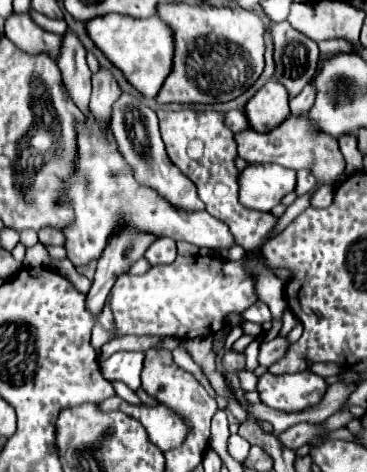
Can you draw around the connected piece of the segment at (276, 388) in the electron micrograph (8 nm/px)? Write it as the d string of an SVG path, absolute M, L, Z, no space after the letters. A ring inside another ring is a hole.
M306 370L296 374L262 374L256 384L260 400L282 412L302 412L304 408L320 404L328 384L322 376Z

